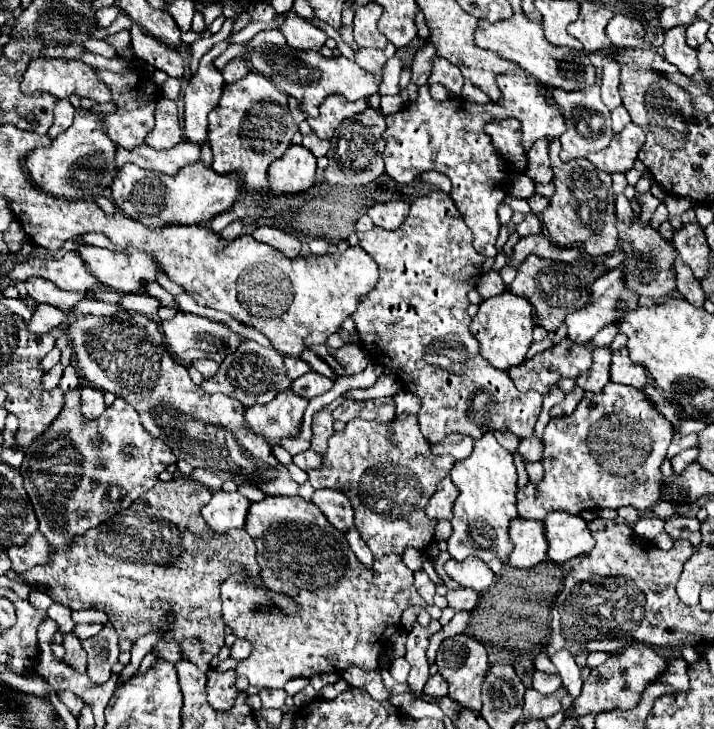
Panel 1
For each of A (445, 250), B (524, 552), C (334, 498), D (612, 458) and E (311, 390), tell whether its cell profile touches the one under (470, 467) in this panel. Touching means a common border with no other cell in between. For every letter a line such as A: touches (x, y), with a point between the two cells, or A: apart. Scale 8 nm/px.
A: touches (484, 433)
B: touches (510, 538)
C: apart
D: touches (515, 502)
E: apart

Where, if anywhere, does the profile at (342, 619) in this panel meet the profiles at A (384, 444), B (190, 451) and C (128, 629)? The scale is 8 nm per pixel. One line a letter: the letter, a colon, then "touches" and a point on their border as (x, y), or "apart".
A: touches (388, 553)
B: touches (282, 495)
C: touches (254, 560)

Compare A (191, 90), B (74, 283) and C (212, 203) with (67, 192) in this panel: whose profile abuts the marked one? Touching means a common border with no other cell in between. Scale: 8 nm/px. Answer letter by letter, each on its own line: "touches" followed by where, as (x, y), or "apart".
A: apart
B: apart
C: touches (113, 178)

